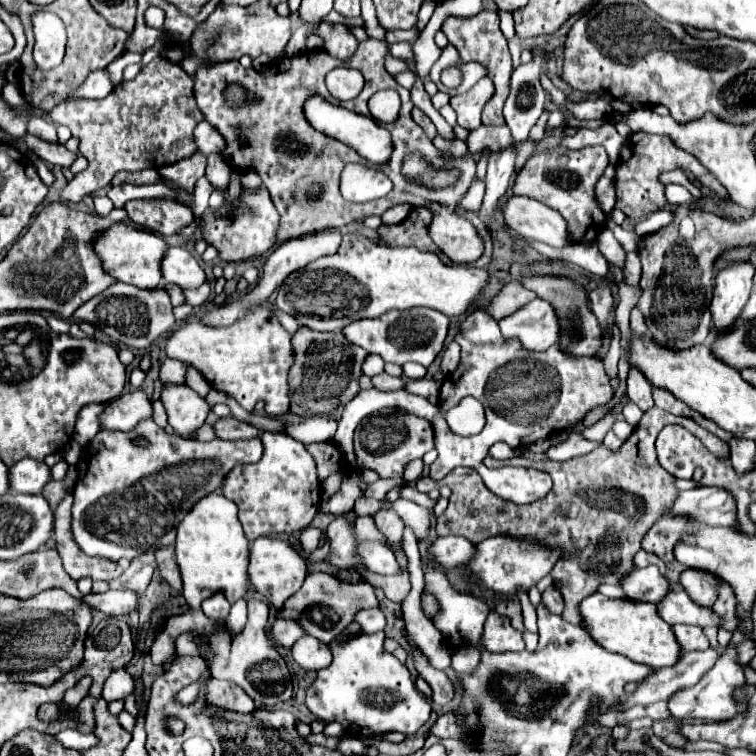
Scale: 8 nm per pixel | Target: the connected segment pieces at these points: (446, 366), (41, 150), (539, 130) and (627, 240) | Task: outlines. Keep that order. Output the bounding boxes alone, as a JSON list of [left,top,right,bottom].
[[441,342,459,376],[17,134,75,168],[529,111,549,142],[607,222,641,252]]

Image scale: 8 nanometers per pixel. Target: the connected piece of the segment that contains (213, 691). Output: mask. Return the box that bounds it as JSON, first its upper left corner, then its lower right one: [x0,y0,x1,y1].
[207,678,255,712]

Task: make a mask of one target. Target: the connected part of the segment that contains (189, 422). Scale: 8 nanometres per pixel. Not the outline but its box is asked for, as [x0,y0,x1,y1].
[159,384,209,438]

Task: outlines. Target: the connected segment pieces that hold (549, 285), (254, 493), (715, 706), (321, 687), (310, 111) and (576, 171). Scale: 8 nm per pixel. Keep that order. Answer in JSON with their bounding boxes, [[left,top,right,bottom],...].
[[521,276,599,358],[221,432,321,542],[669,620,749,722],[307,632,429,738],[305,96,393,164],[513,146,609,244]]

